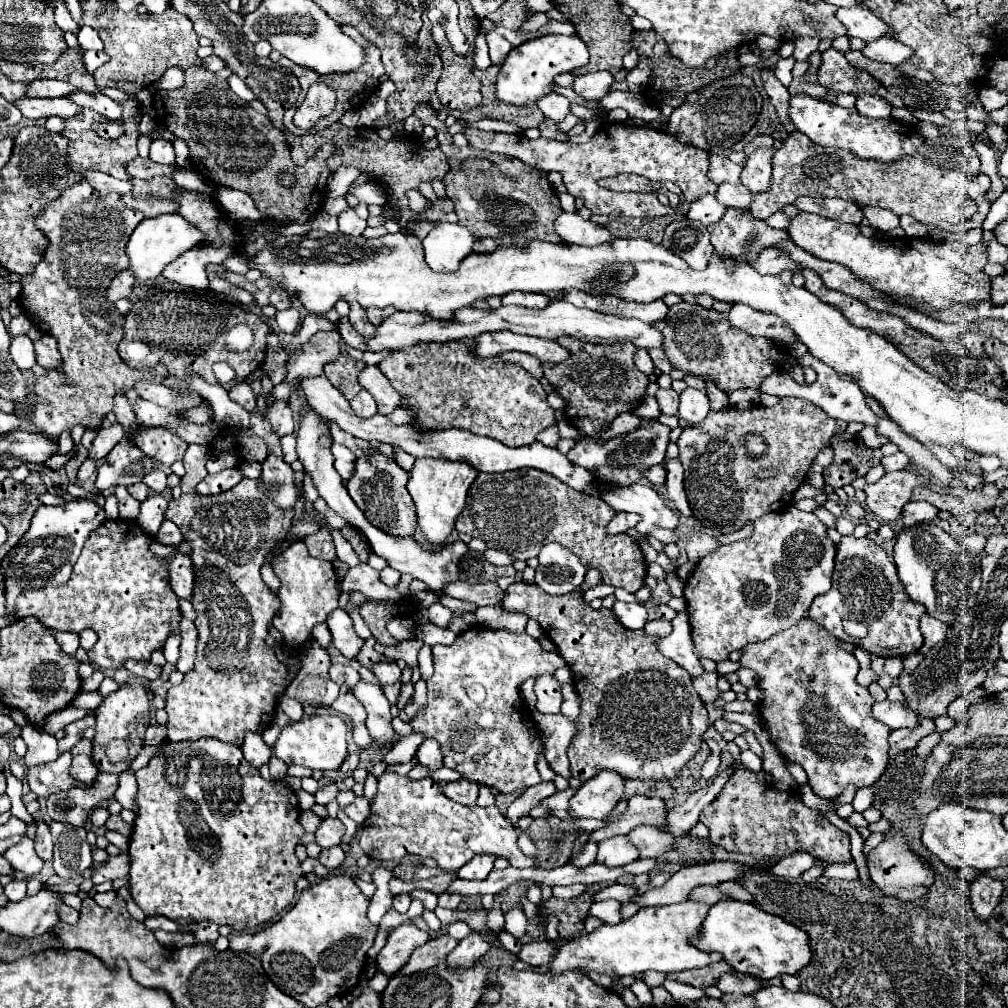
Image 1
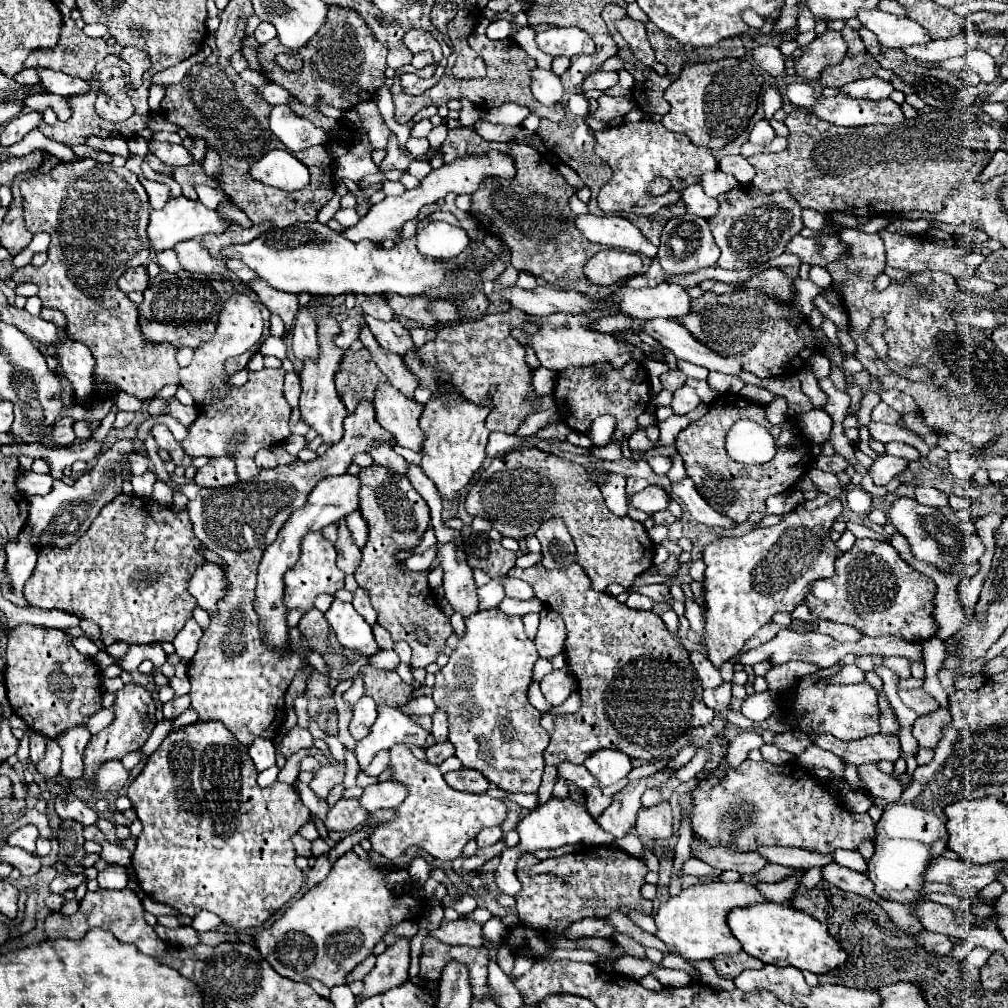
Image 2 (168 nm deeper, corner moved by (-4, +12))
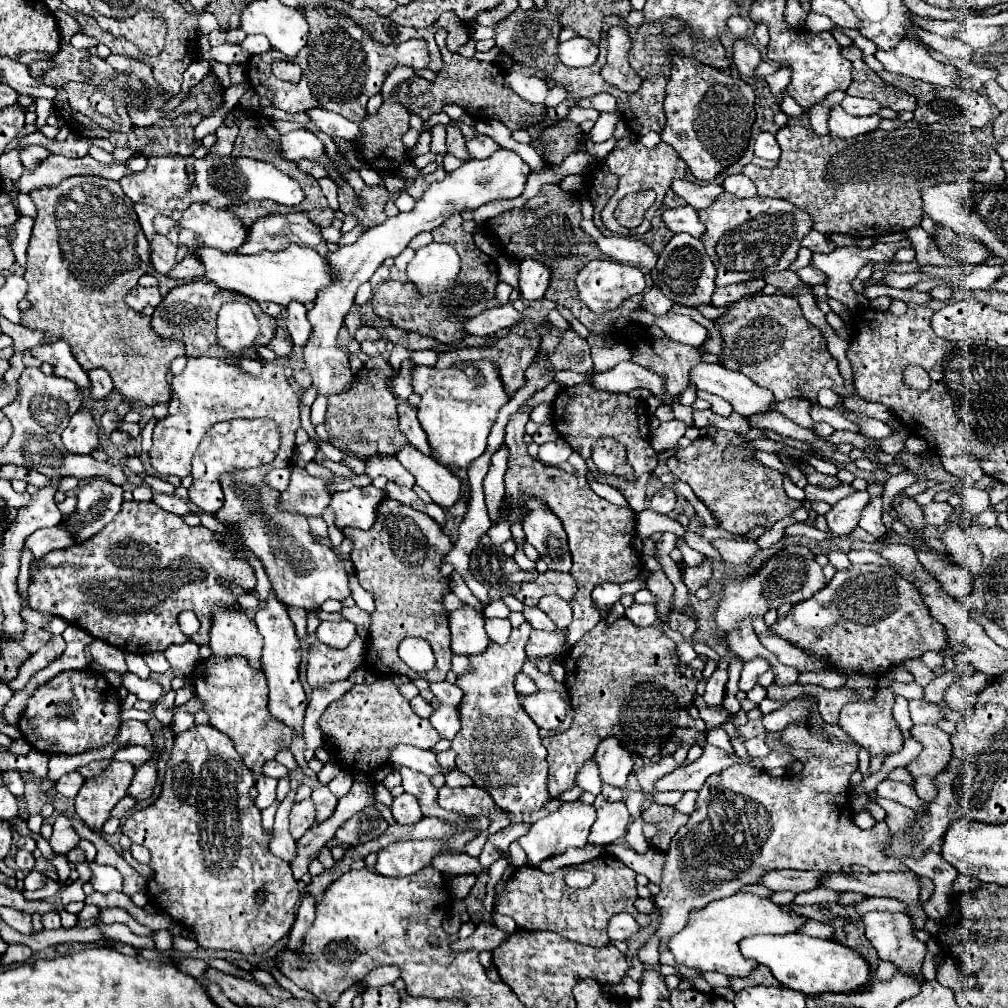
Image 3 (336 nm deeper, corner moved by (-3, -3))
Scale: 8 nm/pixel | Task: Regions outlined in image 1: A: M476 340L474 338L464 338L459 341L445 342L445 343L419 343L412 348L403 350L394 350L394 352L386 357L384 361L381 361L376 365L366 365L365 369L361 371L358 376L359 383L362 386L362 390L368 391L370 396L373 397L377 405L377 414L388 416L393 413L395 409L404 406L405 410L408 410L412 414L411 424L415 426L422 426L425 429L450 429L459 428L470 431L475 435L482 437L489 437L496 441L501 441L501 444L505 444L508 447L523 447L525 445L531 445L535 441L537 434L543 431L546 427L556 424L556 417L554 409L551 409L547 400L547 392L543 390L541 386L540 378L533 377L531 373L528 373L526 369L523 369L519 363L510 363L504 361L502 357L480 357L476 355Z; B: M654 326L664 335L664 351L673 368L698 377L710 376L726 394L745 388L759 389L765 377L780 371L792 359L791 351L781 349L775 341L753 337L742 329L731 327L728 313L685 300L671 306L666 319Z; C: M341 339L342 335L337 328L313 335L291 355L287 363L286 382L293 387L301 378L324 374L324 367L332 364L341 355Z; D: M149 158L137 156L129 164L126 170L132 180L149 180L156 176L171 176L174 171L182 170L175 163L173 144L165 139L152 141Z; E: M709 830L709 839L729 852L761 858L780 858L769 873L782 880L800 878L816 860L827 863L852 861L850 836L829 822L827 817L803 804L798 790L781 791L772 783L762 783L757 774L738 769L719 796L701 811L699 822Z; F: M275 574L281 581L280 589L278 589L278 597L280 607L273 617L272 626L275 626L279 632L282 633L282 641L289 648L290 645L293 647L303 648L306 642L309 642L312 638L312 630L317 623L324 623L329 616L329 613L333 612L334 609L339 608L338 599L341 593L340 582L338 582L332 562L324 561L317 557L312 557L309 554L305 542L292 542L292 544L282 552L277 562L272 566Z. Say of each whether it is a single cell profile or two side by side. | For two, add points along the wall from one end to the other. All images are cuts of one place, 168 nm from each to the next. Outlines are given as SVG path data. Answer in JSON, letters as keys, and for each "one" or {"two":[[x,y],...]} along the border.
{"A":{"two":[[375,366],[386,376],[388,382],[400,395],[404,405]]},"B":"one","C":"one","D":{"two":[[148,158],[157,163],[175,165]]},"E":{"two":[[780,858],[798,851],[806,851],[816,859]]},"F":"one"}

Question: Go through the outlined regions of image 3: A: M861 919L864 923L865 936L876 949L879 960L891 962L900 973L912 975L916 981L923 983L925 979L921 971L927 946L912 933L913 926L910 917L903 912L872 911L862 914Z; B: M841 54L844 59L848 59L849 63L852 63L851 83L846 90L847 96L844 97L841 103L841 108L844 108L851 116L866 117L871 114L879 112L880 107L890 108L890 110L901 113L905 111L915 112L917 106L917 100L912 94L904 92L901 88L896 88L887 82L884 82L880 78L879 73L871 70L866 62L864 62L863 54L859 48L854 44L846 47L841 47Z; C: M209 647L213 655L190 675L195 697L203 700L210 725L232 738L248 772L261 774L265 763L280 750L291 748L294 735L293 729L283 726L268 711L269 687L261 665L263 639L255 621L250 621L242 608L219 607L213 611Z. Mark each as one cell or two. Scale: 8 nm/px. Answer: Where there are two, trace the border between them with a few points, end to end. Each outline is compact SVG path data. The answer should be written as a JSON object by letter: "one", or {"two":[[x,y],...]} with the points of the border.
{"A":"one","B":{"two":[[847,95],[874,99],[881,106]]},"C":{"two":[[213,655],[222,657],[242,656],[253,668],[262,671]]}}

